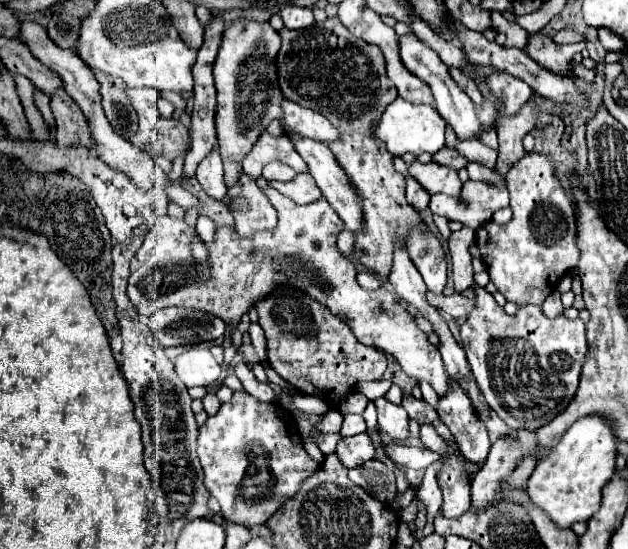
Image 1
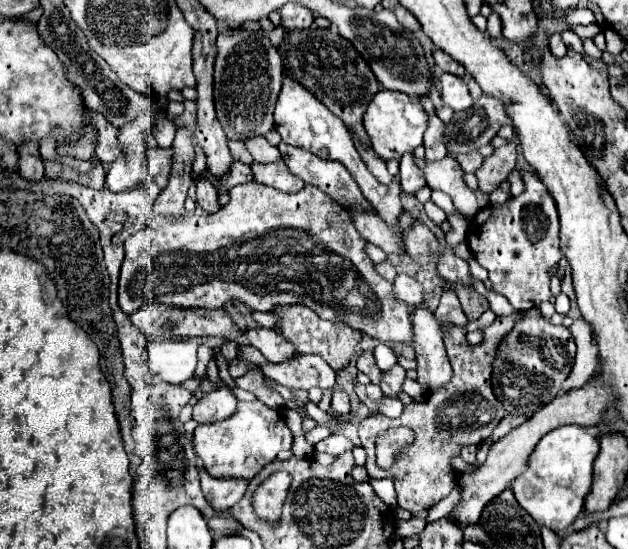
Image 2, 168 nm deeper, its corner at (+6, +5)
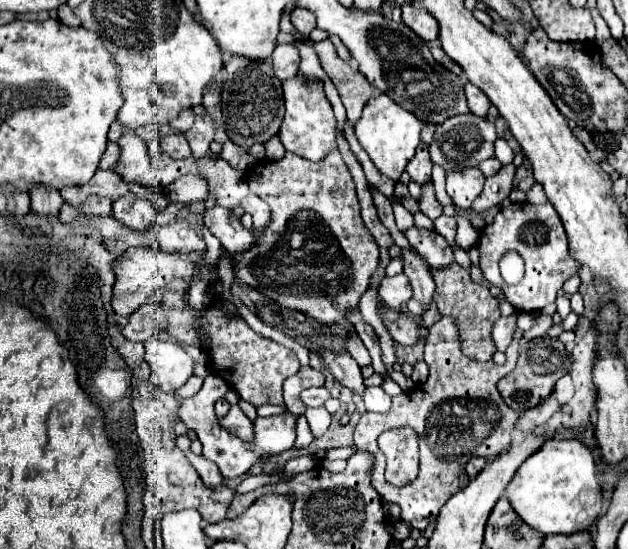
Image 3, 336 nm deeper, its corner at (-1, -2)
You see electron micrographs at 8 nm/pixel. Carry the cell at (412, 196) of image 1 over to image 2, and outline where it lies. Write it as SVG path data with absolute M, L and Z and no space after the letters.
M412 154L402 156L400 158L400 186L406 194L416 194L420 188L426 186L424 174L420 172L420 168L412 162Z

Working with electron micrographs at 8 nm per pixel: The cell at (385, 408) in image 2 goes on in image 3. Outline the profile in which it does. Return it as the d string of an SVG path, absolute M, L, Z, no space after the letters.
M373 385L365 387L363 401L365 401L365 409L375 411L375 413L389 411L389 405L391 405L391 397L381 387L373 387Z

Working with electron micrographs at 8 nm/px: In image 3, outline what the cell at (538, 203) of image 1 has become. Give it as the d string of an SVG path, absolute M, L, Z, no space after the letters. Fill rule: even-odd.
M511 203L503 207L495 215L495 221L481 231L477 247L481 255L479 265L485 279L491 285L503 289L503 293L507 295L507 301L517 311L541 311L549 303L555 303L557 291L563 287L563 283L569 277L577 275L581 269L581 265L569 255L569 245L567 245L563 223L551 203L545 203L545 205ZM507 251L519 253L525 261L525 277L517 285L503 283L503 277L499 273L499 259Z

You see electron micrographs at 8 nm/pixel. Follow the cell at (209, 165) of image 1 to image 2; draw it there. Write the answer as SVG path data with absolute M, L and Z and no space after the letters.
M200 180L200 182L196 182L196 202L198 202L198 206L200 206L204 212L208 212L208 214L218 212L220 206L218 206L216 200L218 200L218 192L216 192L216 188L212 186L210 180Z

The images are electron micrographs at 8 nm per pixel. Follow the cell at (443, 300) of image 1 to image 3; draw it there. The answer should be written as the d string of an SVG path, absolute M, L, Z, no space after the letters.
M399 273L395 277L383 277L381 279L381 287L379 287L379 297L395 307L397 311L401 309L401 303L409 303L413 291L411 291L411 285L407 283L407 275L405 273Z

